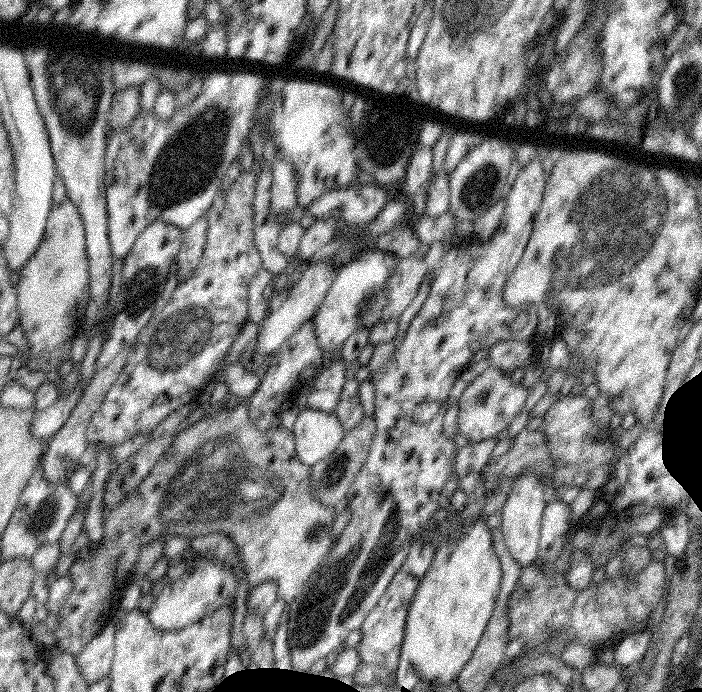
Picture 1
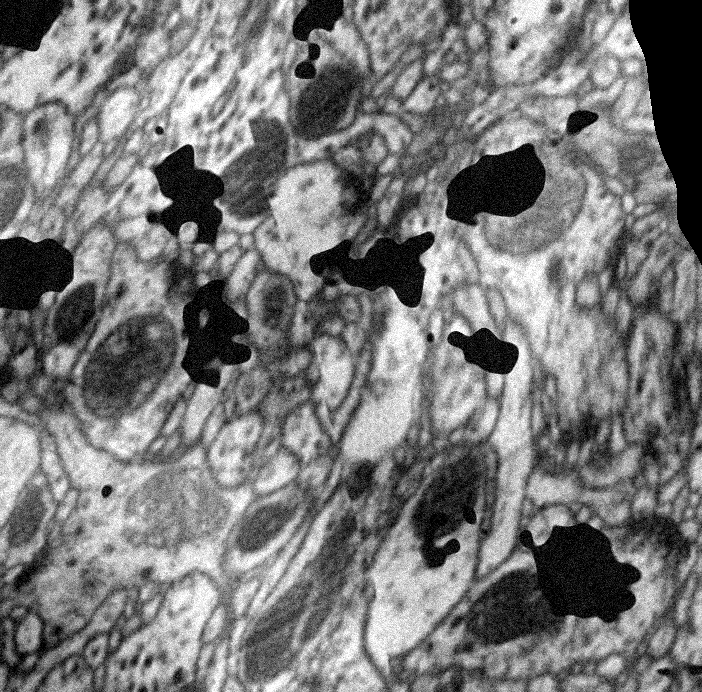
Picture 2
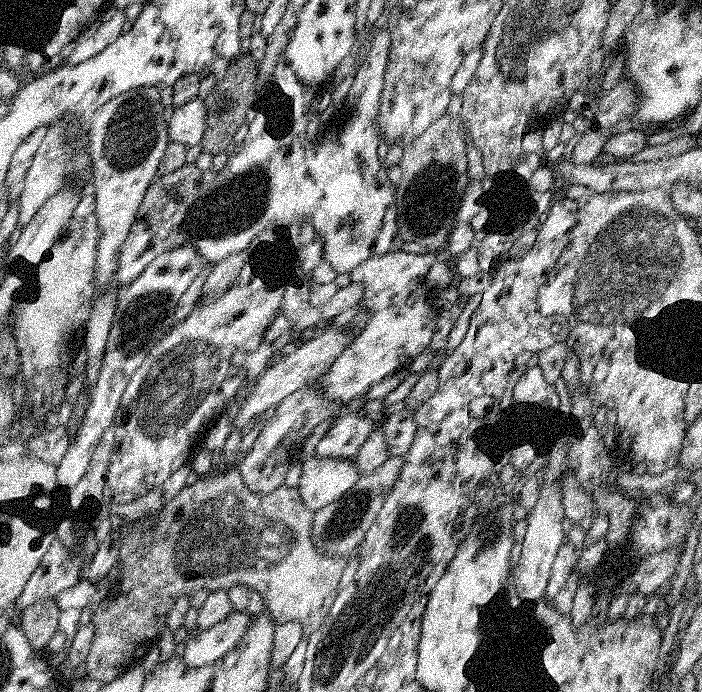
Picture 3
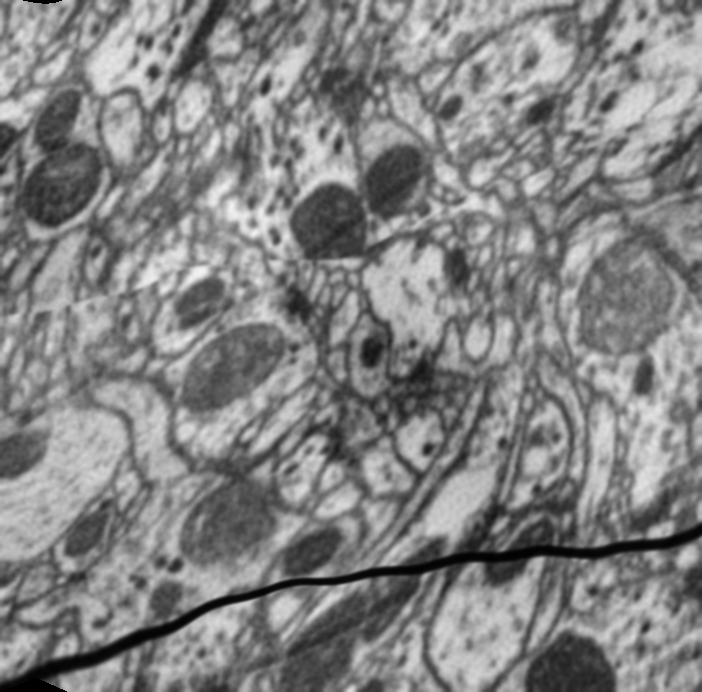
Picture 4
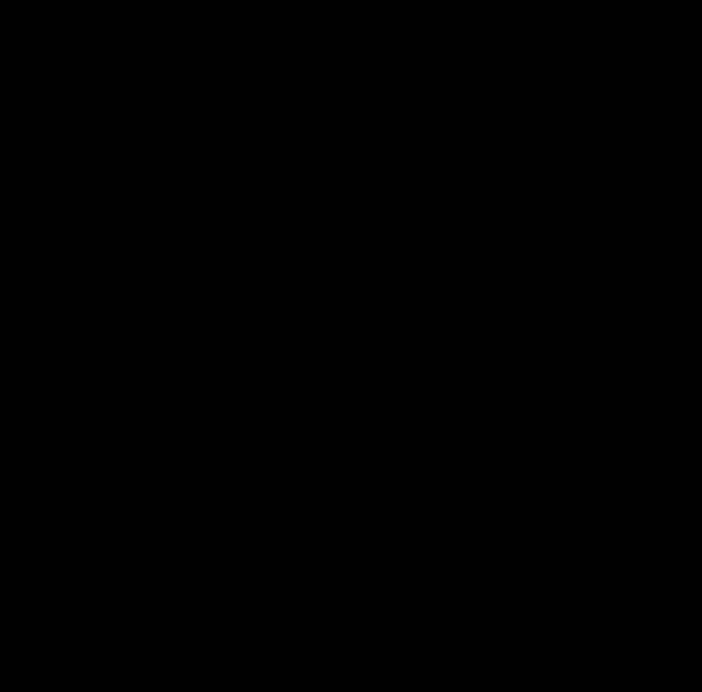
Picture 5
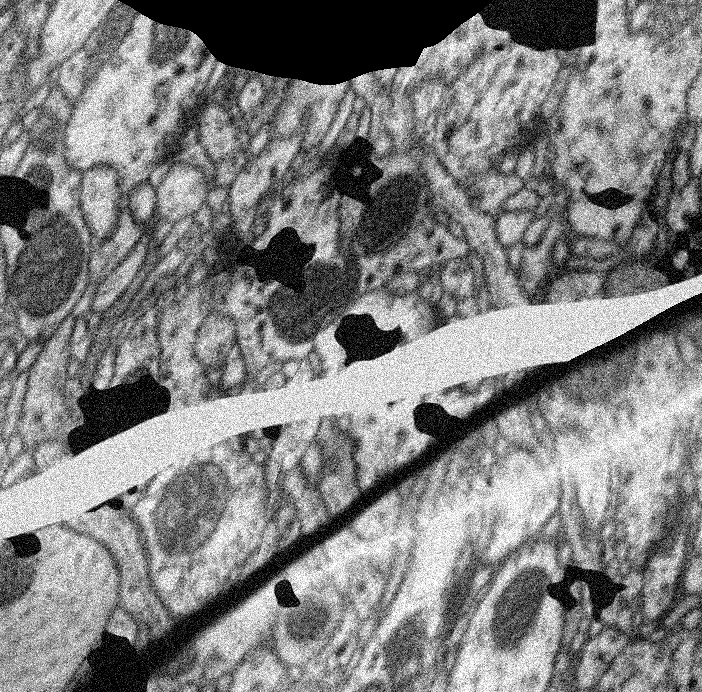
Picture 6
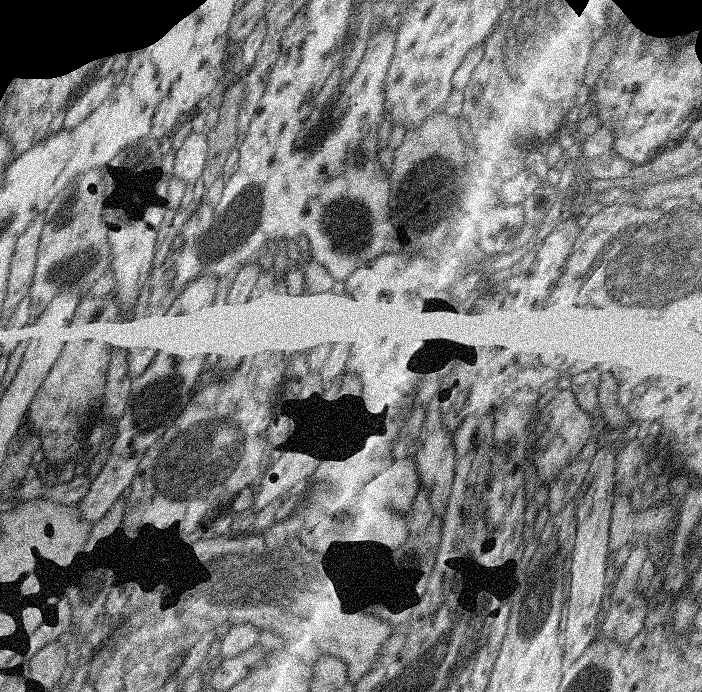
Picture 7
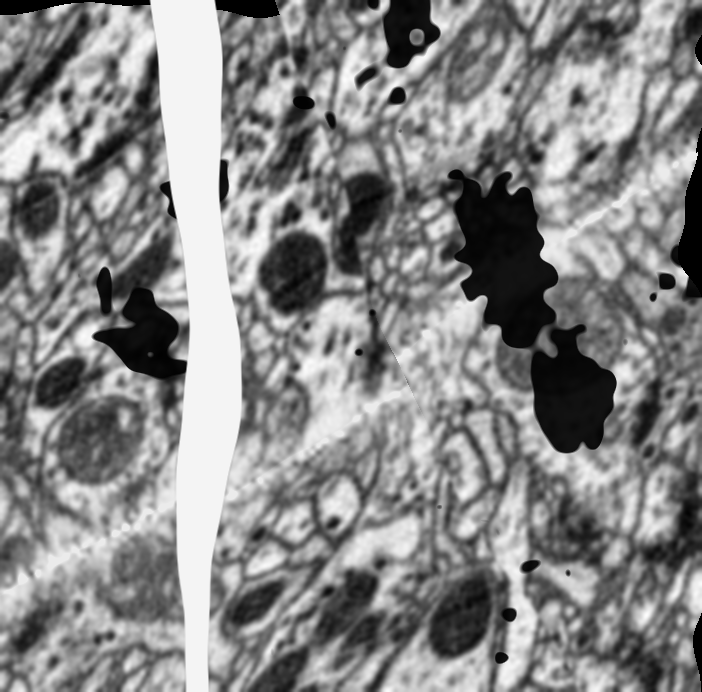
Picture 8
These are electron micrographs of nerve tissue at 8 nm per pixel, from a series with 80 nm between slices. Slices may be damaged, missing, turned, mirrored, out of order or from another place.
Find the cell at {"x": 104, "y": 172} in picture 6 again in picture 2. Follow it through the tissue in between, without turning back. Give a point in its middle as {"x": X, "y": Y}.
{"x": 48, "y": 129}

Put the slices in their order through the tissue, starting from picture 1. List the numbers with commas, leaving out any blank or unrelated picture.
1, 3, 7, 8, 2, 4, 6

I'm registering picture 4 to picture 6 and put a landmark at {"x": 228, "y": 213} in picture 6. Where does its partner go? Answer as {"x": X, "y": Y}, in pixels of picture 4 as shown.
{"x": 241, "y": 121}

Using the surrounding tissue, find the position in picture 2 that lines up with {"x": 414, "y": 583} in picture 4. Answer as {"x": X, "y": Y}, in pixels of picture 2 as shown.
{"x": 347, "y": 574}

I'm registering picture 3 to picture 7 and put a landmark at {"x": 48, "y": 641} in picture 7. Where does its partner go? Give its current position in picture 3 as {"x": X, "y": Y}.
{"x": 36, "y": 599}

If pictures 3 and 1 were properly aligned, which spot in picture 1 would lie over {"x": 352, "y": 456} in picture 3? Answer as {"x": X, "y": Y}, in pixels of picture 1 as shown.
{"x": 332, "y": 419}

